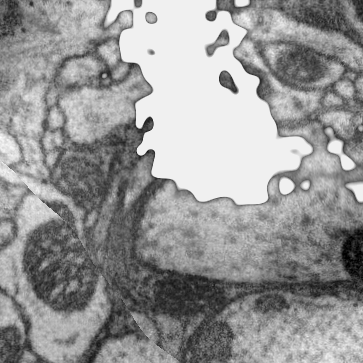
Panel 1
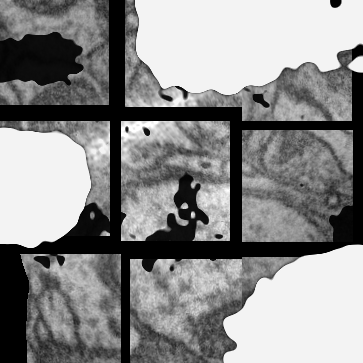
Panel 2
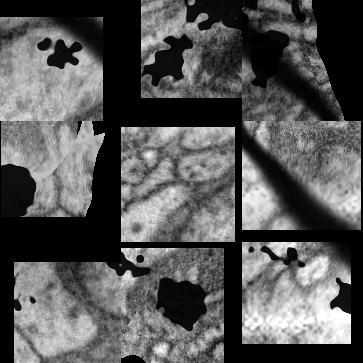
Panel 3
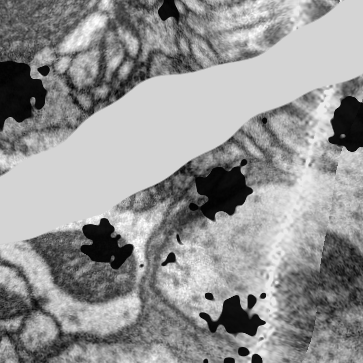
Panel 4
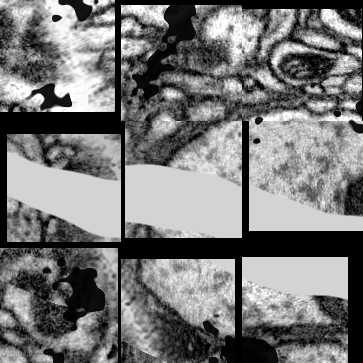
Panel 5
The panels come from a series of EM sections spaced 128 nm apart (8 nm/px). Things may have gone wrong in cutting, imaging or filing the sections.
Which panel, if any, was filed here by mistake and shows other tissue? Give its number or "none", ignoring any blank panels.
none

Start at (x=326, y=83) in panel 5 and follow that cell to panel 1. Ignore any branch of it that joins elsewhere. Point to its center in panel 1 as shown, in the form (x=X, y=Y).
(x=344, y=88)

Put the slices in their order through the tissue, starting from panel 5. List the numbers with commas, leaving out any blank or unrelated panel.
5, 1, 4, 3, 2

